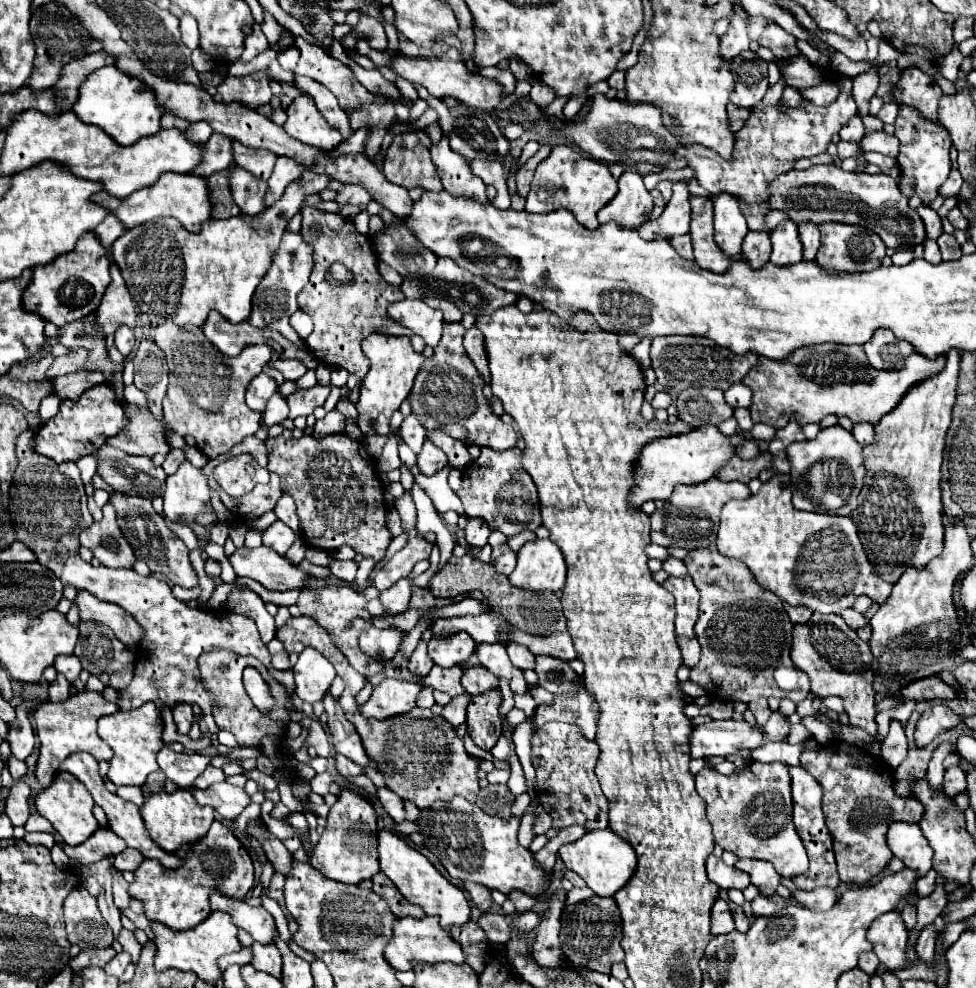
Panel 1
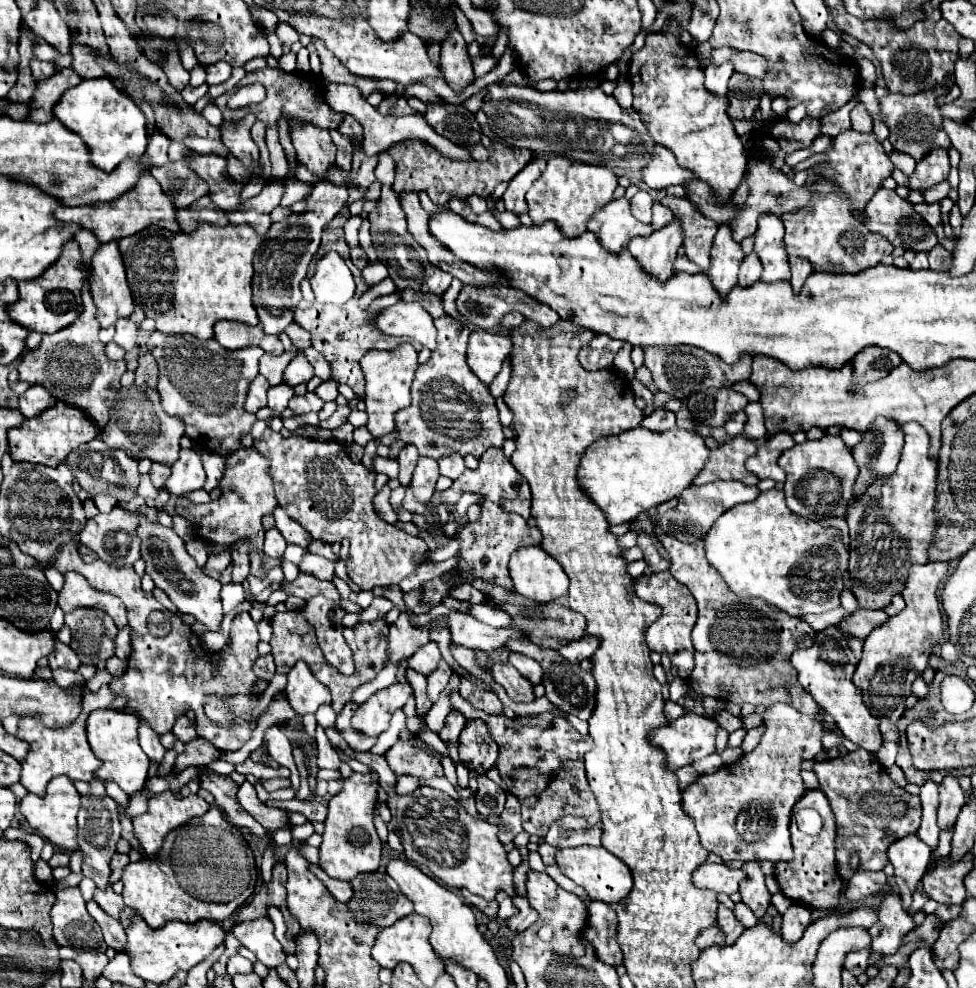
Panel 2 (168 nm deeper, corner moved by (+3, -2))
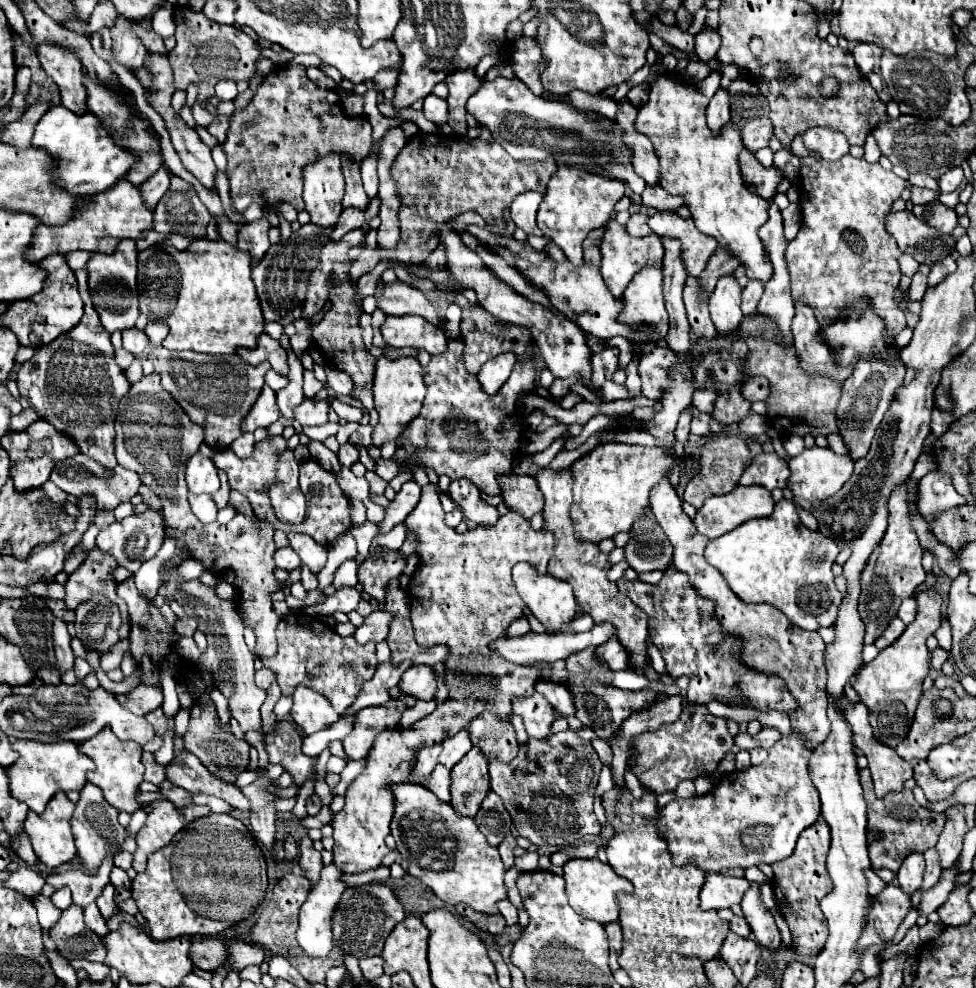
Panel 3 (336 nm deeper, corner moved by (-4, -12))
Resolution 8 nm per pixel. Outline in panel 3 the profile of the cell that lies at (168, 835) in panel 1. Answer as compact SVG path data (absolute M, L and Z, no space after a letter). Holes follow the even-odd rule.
M153 800L149 804L149 808L151 808L151 812L147 816L147 822L139 830L139 834L135 836L137 850L133 854L133 868L137 872L143 872L147 856L151 852L157 852L159 848L167 846L171 842L171 838L183 826L187 826L195 818L201 818L201 816L209 814L207 806L189 804L187 808L175 808L167 800Z

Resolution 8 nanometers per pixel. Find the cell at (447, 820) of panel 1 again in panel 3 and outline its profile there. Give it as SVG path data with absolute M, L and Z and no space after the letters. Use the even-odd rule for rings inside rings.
M403 782L391 786L395 796L395 816L391 834L401 854L401 866L407 874L425 882L443 902L467 904L475 912L497 914L497 902L503 900L503 862L497 848L491 848L485 836L467 816L457 816L451 804L441 802L431 790Z

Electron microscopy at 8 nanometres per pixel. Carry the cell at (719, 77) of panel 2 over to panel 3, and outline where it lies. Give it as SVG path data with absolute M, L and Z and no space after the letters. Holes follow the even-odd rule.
M719 88L707 106L707 126L711 134L717 136L727 122L729 122L729 92Z

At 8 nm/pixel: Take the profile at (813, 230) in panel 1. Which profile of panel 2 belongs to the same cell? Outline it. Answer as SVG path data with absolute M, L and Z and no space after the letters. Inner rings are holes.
M790 258L790 266L792 266L792 286L798 290L804 284L804 278L808 278L808 274L812 272L812 266L806 258Z

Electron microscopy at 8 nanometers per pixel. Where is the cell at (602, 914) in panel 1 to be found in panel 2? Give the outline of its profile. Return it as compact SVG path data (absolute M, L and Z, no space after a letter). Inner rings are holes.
M592 900L588 904L588 920L582 930L582 938L596 950L596 956L610 966L622 964L622 950L616 942L618 918L614 908L604 902Z

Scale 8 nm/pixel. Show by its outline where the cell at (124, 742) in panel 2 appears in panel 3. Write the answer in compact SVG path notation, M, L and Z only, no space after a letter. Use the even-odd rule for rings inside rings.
M105 728L99 734L91 736L89 740L83 740L79 744L79 750L95 762L95 770L87 774L87 780L99 786L103 790L105 800L109 804L115 804L119 812L133 814L139 808L139 804L135 802L135 794L137 794L137 786L141 784L143 772L145 772L141 764L141 746L135 742L123 742L109 728Z

